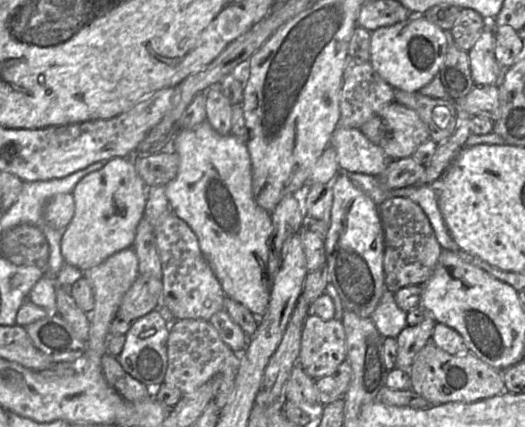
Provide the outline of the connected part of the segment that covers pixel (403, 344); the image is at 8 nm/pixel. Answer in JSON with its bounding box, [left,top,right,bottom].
[395,311,436,371]

